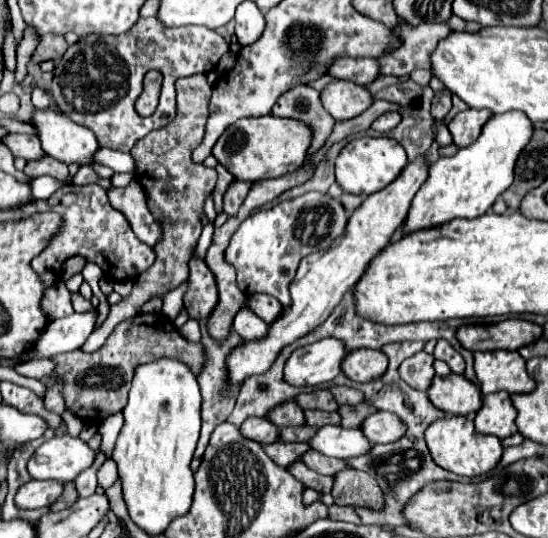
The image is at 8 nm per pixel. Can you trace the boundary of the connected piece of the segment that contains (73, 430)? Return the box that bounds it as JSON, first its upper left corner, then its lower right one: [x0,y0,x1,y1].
[62,410,84,437]

